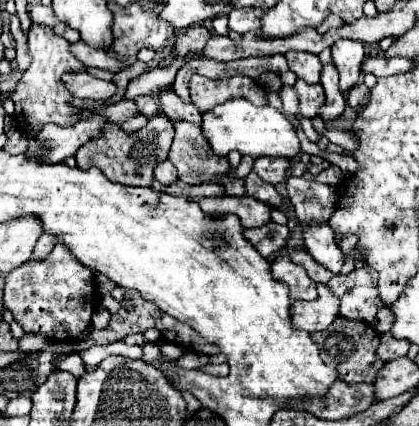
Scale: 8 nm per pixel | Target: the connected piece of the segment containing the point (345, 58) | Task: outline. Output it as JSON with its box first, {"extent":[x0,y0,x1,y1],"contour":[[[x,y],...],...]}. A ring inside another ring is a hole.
{"extent":[331,40,365,92],"contour":[[[337,40],[331,46],[333,64],[339,70],[339,88],[341,92],[351,90],[361,76],[361,60],[365,58],[365,48],[355,40]]]}

